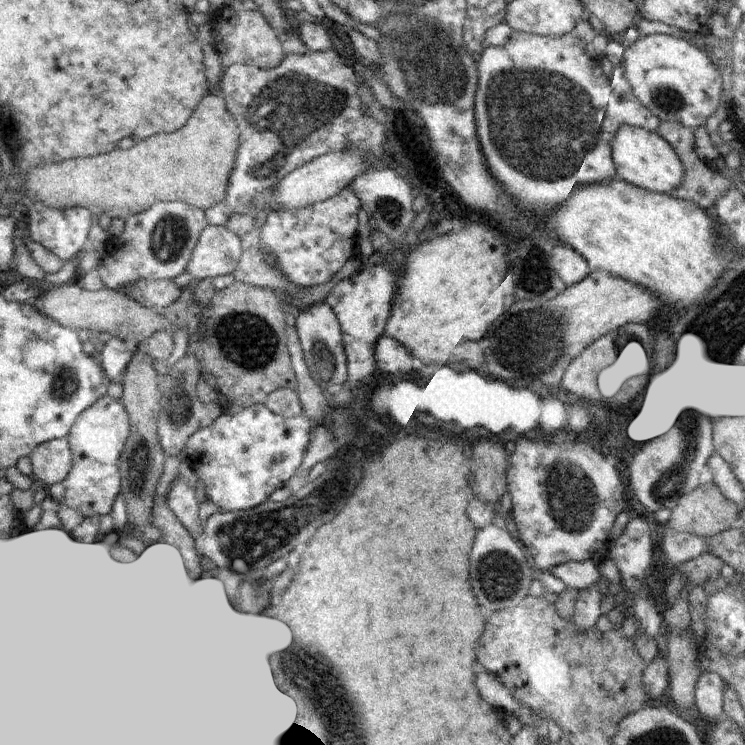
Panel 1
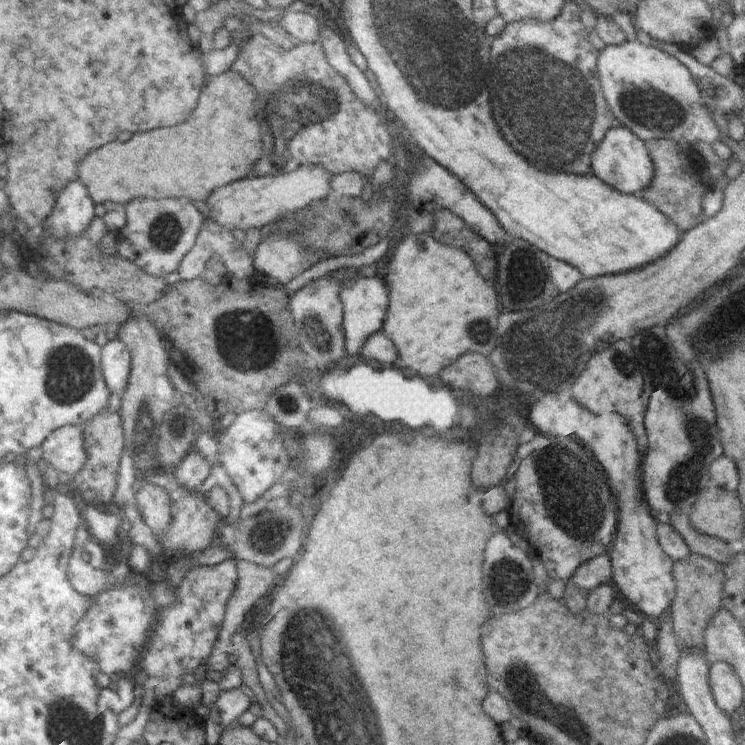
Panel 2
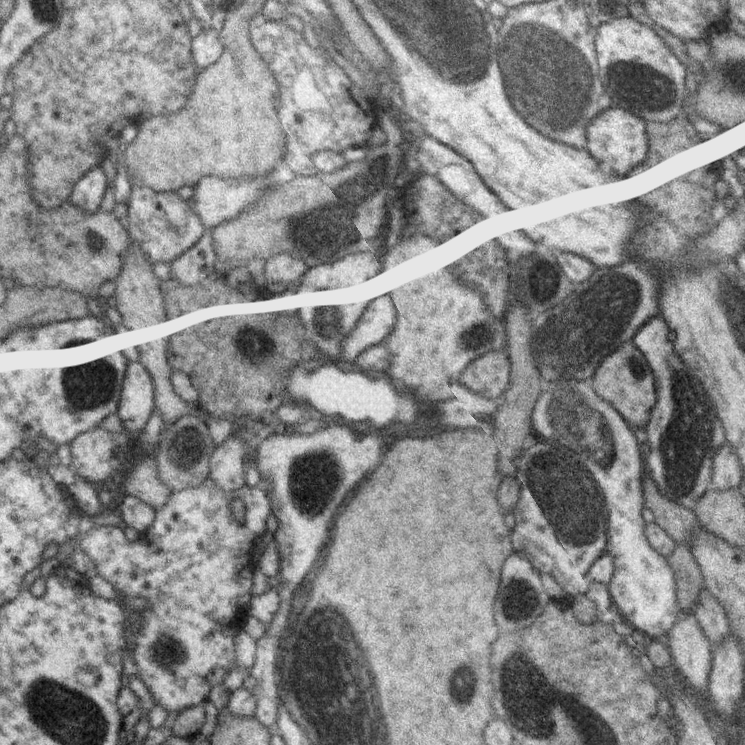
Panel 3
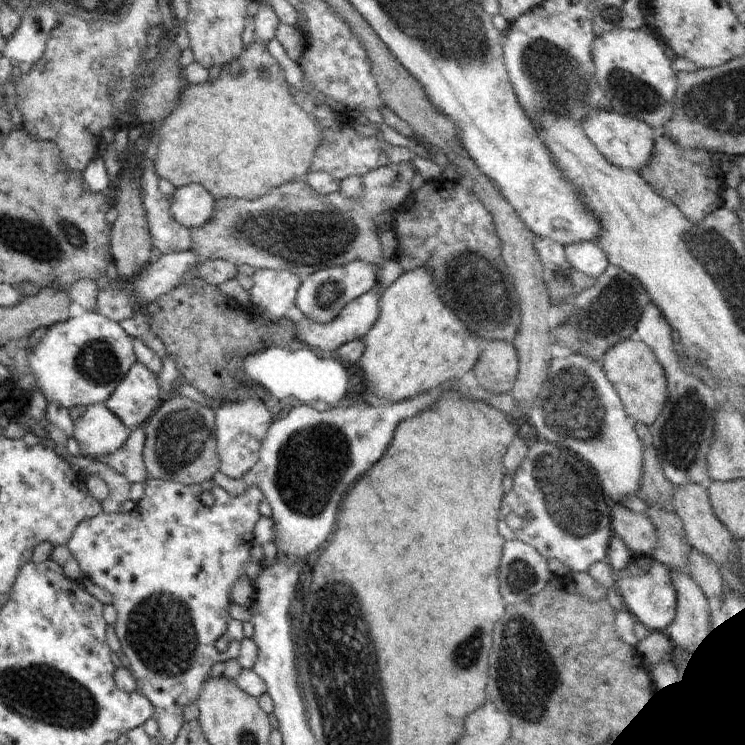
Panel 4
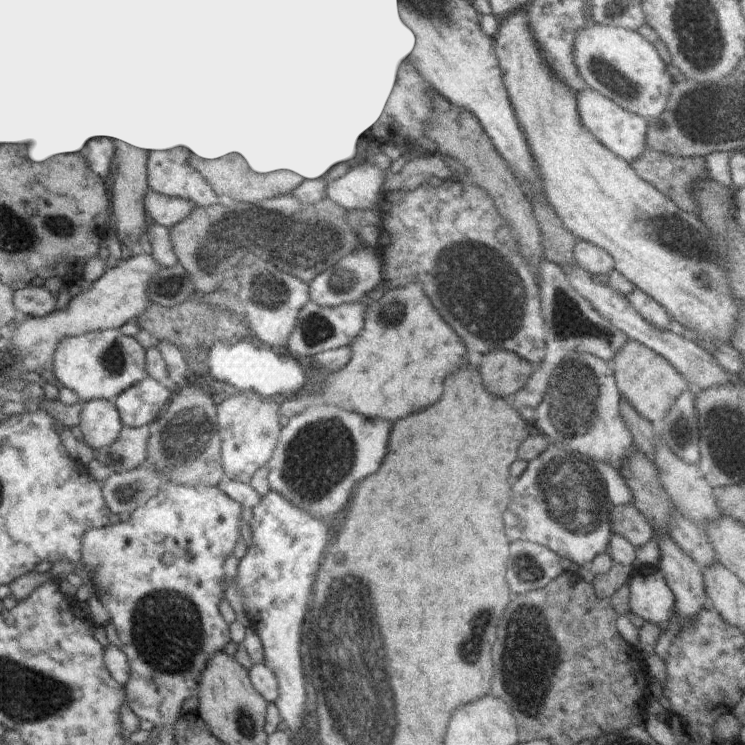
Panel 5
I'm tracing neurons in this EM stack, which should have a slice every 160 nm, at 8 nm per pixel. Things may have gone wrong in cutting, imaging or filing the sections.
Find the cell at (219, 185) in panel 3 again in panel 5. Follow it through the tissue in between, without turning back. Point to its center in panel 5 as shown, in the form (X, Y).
(166, 212)

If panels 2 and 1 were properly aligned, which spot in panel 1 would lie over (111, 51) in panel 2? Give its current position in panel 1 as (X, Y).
(112, 56)

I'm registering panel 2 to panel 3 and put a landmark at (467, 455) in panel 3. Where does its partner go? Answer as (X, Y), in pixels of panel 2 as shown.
(454, 442)

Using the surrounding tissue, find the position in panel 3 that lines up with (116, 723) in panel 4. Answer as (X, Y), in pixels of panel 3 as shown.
(122, 734)

